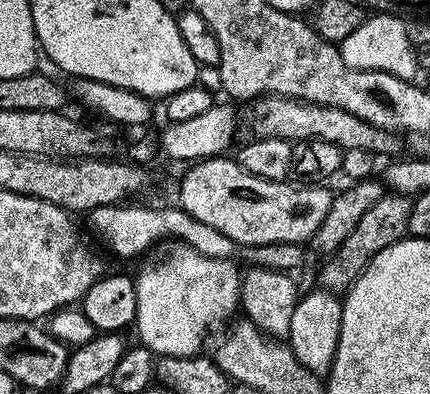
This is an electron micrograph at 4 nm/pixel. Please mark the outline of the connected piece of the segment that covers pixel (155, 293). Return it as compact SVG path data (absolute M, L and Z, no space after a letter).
M186 245L173 246L162 260L135 277L137 318L134 328L138 330L141 345L155 355L194 357L203 349L206 332L218 327L239 307L242 272L233 259L204 257Z

